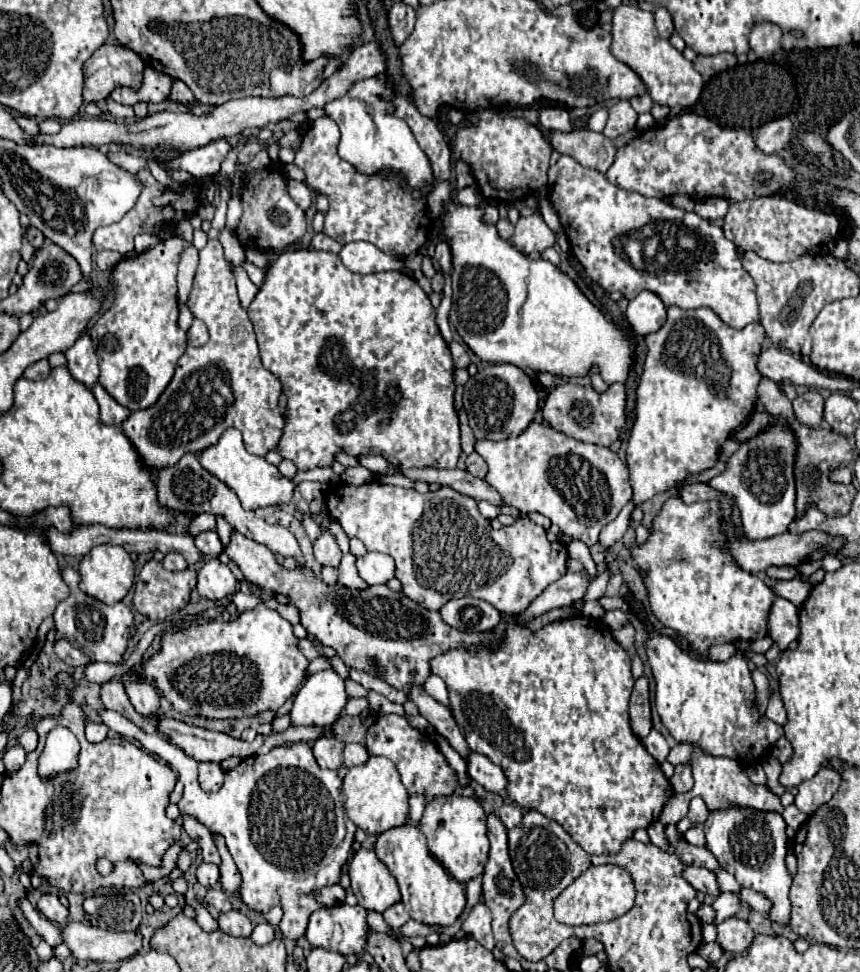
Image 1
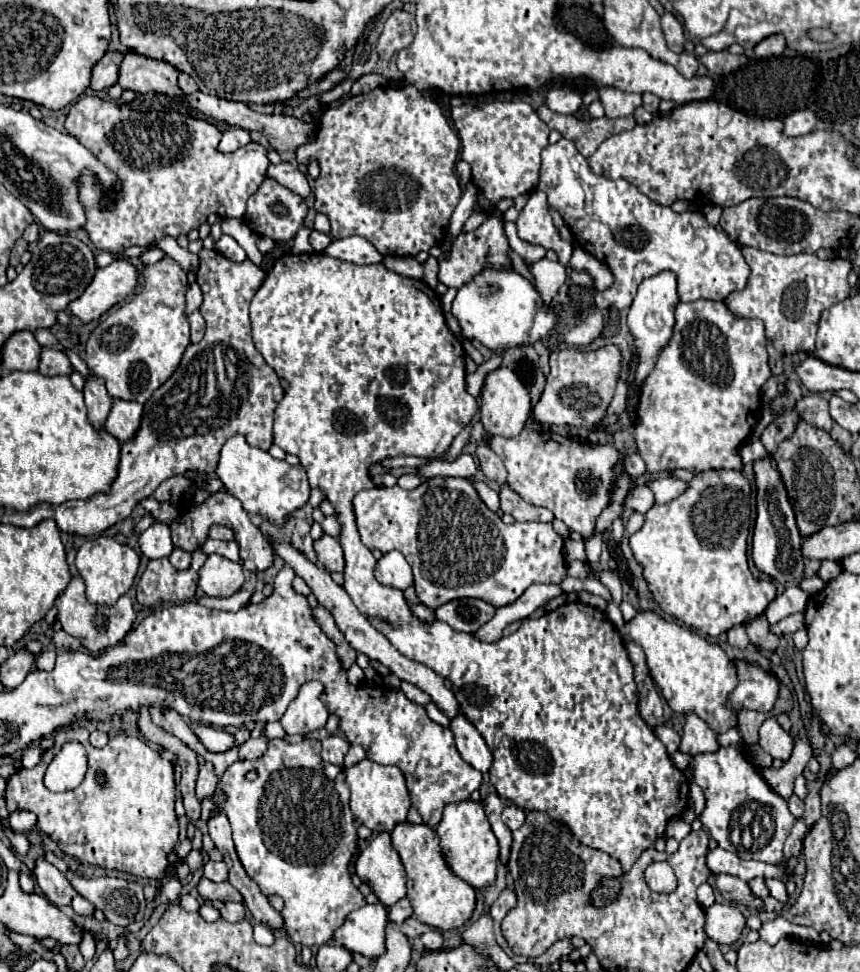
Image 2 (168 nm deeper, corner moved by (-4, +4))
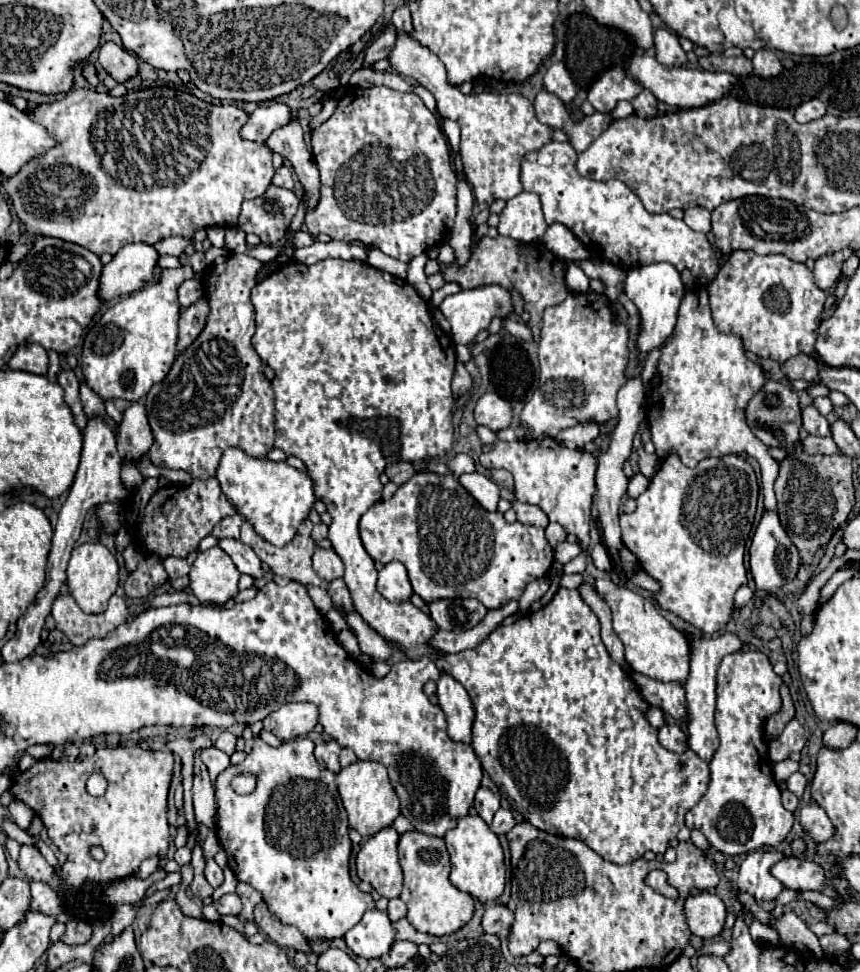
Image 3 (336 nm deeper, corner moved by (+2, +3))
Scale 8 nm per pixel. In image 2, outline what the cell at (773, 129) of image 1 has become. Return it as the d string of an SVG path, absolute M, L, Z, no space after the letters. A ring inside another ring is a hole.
M798 110L784 120L784 134L788 134L788 136L808 134L814 130L816 122L818 122L818 118L812 110Z

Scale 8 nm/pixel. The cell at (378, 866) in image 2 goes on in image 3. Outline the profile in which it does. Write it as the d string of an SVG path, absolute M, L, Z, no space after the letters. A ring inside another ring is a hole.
M386 827L372 835L356 857L356 873L360 881L370 883L382 897L394 899L402 891L402 869L398 863L398 833Z

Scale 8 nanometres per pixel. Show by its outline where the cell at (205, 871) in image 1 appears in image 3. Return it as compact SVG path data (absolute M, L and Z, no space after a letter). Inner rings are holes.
M208 859L208 861L206 861L206 871L204 871L204 875L206 875L208 883L210 883L214 889L220 887L222 881L224 881L224 873L222 873L222 869L216 865L214 859Z

